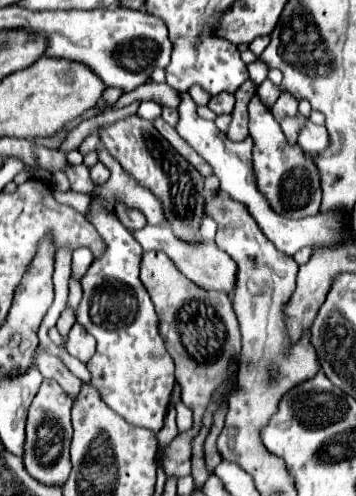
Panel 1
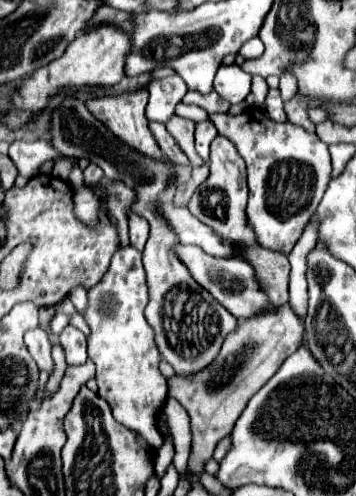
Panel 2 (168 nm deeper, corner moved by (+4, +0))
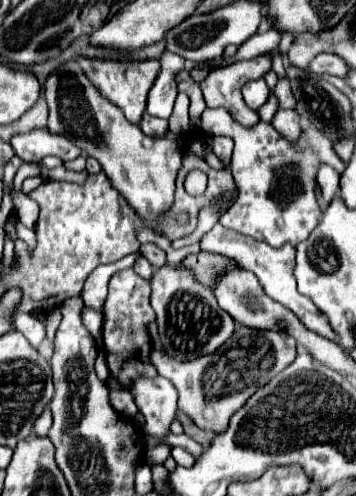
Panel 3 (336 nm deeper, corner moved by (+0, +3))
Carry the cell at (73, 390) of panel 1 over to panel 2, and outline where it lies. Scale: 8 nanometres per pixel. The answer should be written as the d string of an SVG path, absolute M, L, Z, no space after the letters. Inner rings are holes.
M34 328L34 330L28 330L26 336L24 336L24 342L28 346L28 352L32 354L32 358L36 360L38 368L40 370L46 370L46 372L52 372L54 364L52 364L52 356L50 356L50 342L48 342L48 336L42 328Z

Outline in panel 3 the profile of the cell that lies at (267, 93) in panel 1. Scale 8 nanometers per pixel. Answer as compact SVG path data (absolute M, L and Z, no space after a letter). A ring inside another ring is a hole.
M278 109L274 119L272 119L272 125L282 133L286 135L286 139L290 141L296 141L298 135L302 133L302 127L300 127L300 115L298 111L294 109Z

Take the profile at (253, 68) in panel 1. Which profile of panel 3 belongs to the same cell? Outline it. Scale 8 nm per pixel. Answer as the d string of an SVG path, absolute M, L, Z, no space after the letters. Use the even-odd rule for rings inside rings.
M270 93L270 97L268 97L268 101L258 109L258 115L260 115L260 119L262 121L266 121L266 123L270 123L270 119L272 119L272 115L276 113L276 109L278 109L278 101L276 101L276 97L274 97L274 93Z

